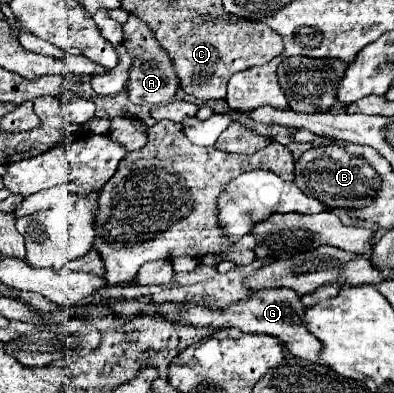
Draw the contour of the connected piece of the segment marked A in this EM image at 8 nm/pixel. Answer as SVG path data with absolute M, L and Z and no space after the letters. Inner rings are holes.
M130 16L122 28L124 44L134 58L128 78L128 98L134 104L168 104L178 90L178 78L172 72L172 62L168 60L168 54L156 44L156 40L152 40L152 32L148 32L148 26L140 24L136 16Z

